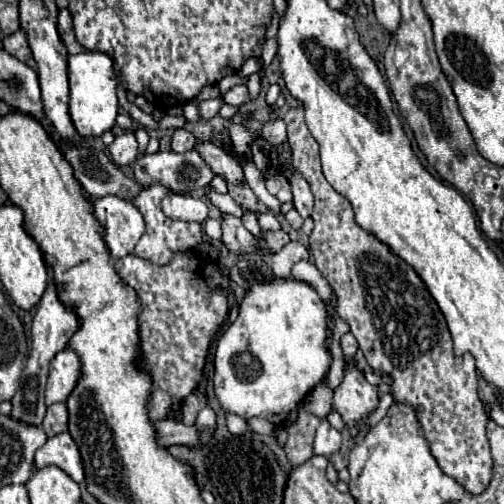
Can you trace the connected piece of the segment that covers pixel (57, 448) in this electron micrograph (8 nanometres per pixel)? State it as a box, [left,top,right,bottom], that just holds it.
[34,432,84,484]

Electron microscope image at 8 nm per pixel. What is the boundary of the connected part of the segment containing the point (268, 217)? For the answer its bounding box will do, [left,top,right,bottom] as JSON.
[258,212,280,232]

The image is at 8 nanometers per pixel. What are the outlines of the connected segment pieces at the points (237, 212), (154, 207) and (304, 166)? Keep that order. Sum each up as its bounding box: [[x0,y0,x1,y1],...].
[[206,188,244,218],[134,184,200,264],[284,108,492,496]]

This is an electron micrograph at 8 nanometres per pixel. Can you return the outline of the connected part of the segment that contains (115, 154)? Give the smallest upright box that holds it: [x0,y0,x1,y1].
[110,132,138,166]

